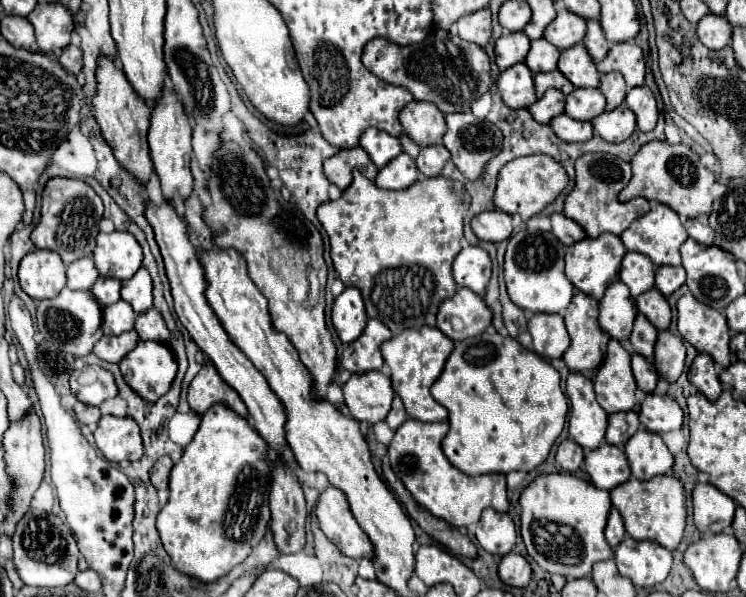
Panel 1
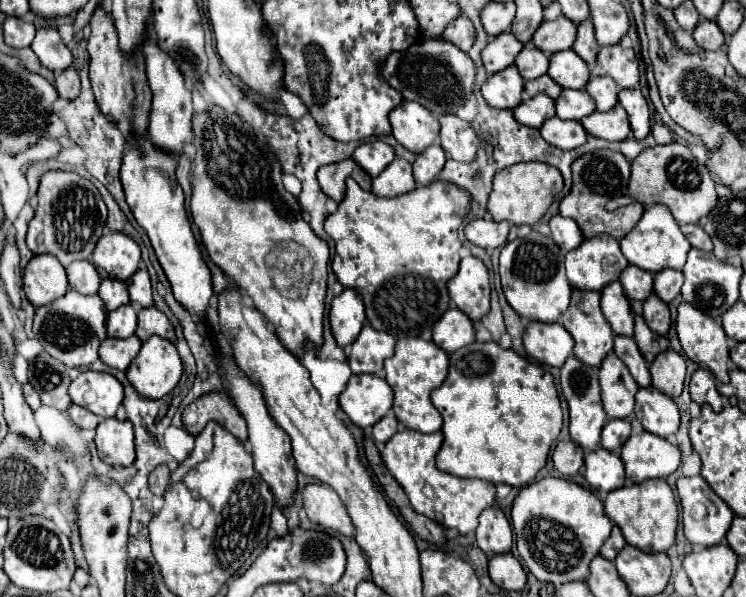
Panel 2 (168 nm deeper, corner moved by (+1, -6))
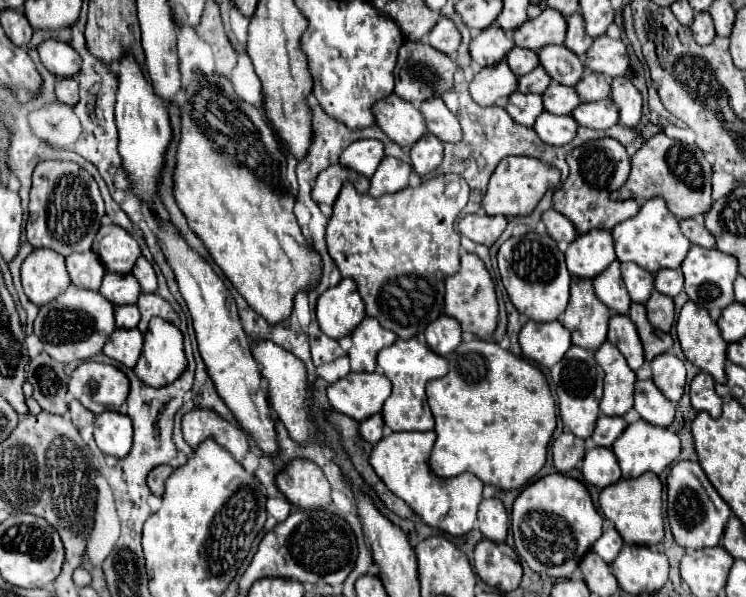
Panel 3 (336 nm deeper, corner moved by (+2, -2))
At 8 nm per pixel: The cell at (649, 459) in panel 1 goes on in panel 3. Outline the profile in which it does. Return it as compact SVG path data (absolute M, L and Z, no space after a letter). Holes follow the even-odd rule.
M637 420L635 424L629 424L625 428L625 432L621 434L621 438L613 444L613 452L621 466L623 478L637 478L643 472L661 474L665 468L669 468L679 458L679 450L681 450L681 442L675 432L653 426L645 420Z

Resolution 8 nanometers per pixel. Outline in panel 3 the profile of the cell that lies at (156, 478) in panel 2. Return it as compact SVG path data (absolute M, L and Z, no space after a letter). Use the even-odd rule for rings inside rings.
M157 466L149 472L147 476L147 486L149 490L155 494L155 496L163 496L163 490L165 490L165 480L171 476L173 468L171 466Z

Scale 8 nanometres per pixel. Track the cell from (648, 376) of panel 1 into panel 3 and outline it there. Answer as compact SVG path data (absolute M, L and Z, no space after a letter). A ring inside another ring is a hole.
M613 314L609 320L609 334L607 340L619 348L619 352L627 358L631 370L639 370L645 362L643 346L637 334L635 324L627 314Z

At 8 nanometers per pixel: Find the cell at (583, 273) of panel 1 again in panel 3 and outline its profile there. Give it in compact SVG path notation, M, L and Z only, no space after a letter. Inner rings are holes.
M589 230L587 234L577 236L567 252L567 268L573 276L581 278L595 278L601 274L613 260L615 260L615 250L613 250L613 238L609 230Z

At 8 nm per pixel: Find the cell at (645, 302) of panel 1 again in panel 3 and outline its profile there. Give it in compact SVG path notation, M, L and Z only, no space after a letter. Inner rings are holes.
M653 290L653 294L647 300L645 308L647 308L647 318L653 324L653 328L657 328L661 332L669 332L671 330L673 320L675 320L673 298L669 298L669 296Z

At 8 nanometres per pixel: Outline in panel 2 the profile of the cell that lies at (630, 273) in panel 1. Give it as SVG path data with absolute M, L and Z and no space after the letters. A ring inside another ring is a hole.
M626 266L626 270L620 276L620 282L622 282L624 292L630 300L642 302L652 292L652 274L638 266Z

